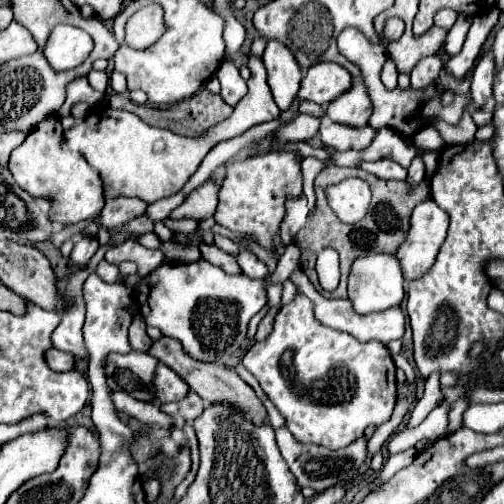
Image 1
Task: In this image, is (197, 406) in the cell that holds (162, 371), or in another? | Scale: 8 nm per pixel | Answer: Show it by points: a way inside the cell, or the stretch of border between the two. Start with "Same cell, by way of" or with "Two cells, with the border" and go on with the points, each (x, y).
Two cells, with the border (158, 404), (183, 400), (189, 394), (189, 391), (191, 391)

